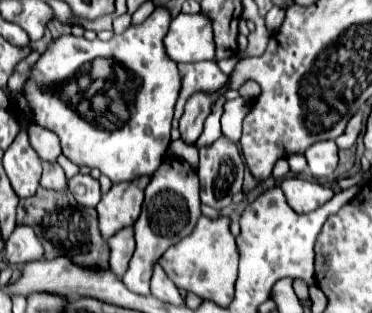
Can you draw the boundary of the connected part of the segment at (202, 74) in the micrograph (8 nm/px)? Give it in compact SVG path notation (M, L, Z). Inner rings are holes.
M196 62L196 64L180 64L182 74L182 92L174 108L172 127L178 128L179 119L184 112L184 104L192 94L216 94L220 86L228 82L228 76L218 68L216 62Z

